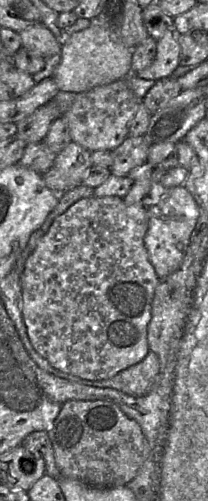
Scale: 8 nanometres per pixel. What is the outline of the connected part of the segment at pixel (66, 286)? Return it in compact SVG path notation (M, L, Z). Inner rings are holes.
M92 196L77 201L63 214L56 217L47 233L38 241L36 248L26 260L24 270L21 274L22 318L34 349L54 368L86 380L104 380L137 364L150 351L147 341L148 324L152 317L152 300L160 279L149 260L144 244L148 225L148 207L138 204L127 205L123 198L118 196Z

